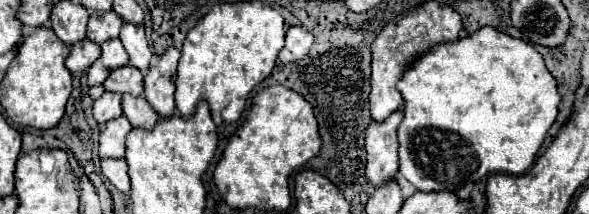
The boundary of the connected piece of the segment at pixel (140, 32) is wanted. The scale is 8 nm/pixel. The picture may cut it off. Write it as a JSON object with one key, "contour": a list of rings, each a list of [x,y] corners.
{"contour":[[[126,22],[120,30],[120,40],[130,56],[130,64],[140,68],[142,72],[146,72],[150,66],[152,52],[150,52],[148,40],[146,40],[146,34],[144,34],[144,26],[142,24],[136,26],[136,24]]]}

